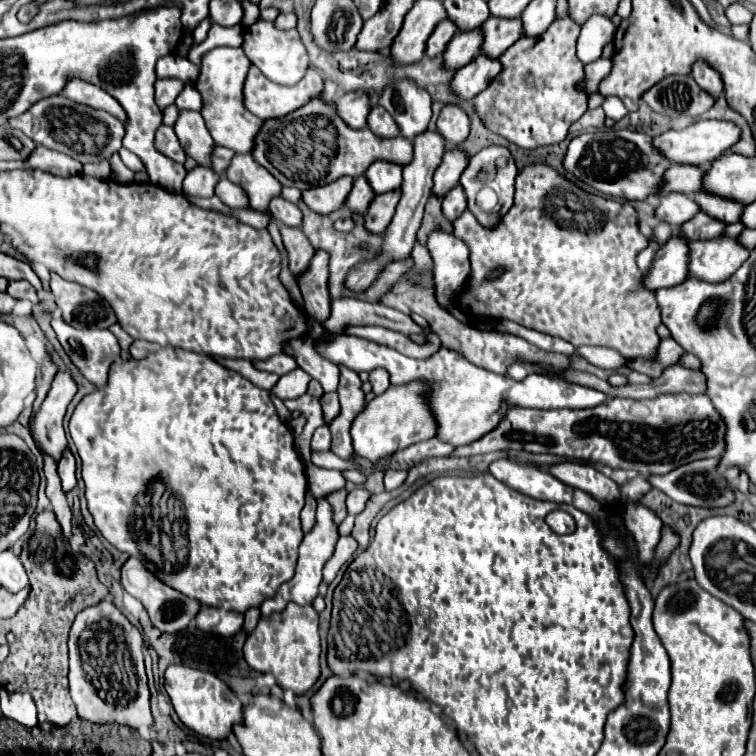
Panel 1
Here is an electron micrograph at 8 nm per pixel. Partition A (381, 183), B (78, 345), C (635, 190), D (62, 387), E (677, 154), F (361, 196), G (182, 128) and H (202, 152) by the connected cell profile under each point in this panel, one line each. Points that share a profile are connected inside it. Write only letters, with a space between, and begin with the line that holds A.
A
B
C
D
E
F
G H

